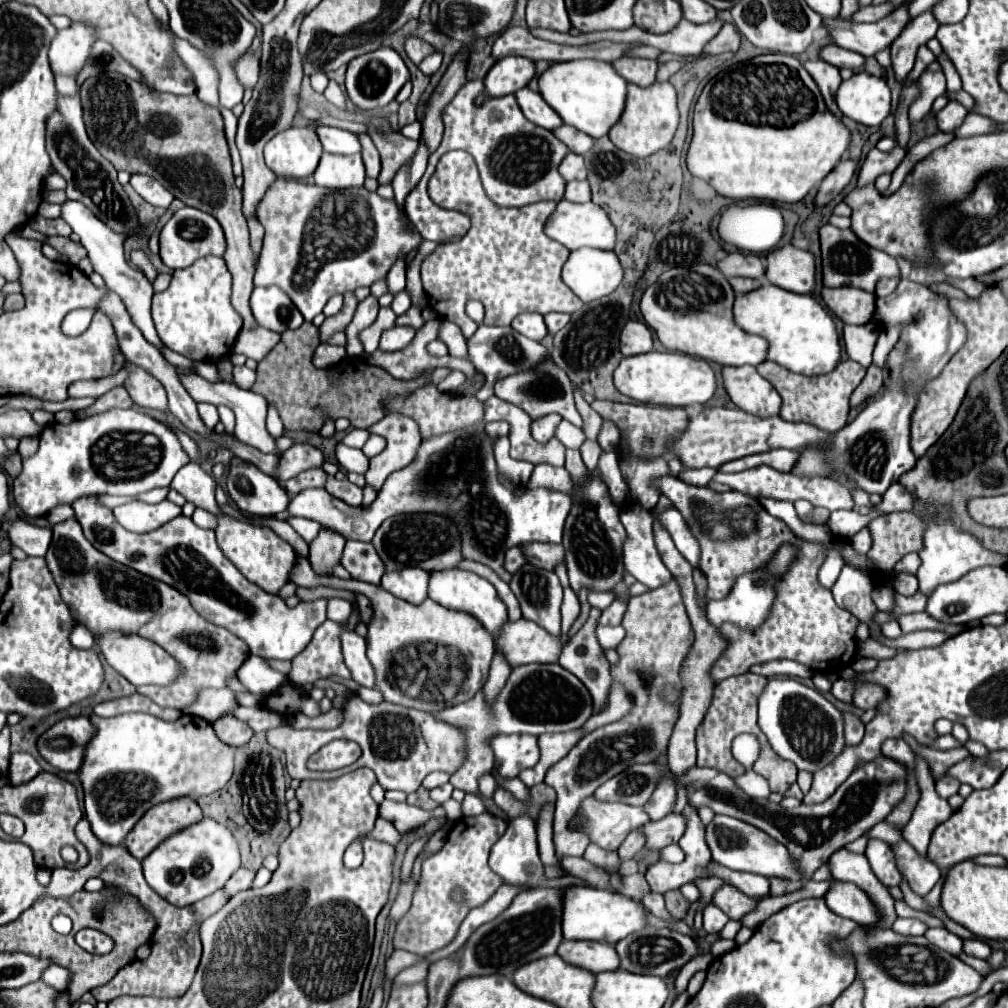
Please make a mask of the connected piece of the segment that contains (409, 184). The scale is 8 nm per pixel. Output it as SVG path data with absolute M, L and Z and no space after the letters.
M420 143L418 151L416 151L416 159L412 159L412 163L408 163L408 167L402 167L398 173L396 173L396 179L392 181L392 187L394 187L394 201L396 205L400 207L400 211L406 215L404 211L404 205L406 205L406 197L408 193L418 185L420 177L424 175L426 171L426 161L428 161L428 151L424 151L424 143Z

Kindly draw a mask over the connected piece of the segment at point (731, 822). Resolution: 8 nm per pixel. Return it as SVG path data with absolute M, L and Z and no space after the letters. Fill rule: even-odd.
M716 815L714 821L706 827L706 843L712 851L714 861L722 863L728 869L736 871L748 871L764 877L780 877L780 879L790 879L790 881L804 881L802 869L798 861L788 853L788 849L766 835L764 831L756 829L754 825L748 825L740 819L726 817L726 815Z

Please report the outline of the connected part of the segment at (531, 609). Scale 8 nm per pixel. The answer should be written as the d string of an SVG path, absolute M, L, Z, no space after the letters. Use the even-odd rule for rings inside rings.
M526 563L512 573L510 589L520 601L522 615L552 635L560 635L560 603L562 587L552 571L544 571Z

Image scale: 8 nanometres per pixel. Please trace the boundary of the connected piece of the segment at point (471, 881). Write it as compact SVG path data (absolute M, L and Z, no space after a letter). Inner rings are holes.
M484 813L476 819L464 819L464 829L460 821L456 821L456 825L448 833L450 839L444 843L444 847L424 861L420 885L413 895L410 910L396 925L393 938L393 946L396 949L410 951L416 955L430 955L452 943L468 911L486 903L504 883L502 877L488 867L490 847L500 839L500 835L502 819L490 813ZM454 887L462 887L466 891L466 903L456 905L450 899Z

